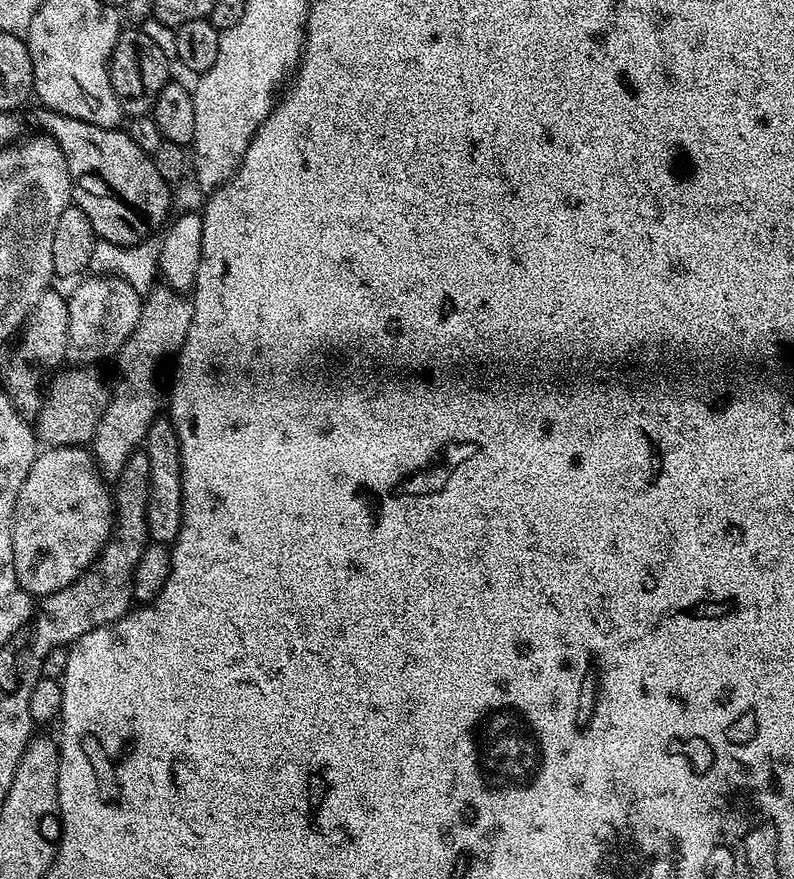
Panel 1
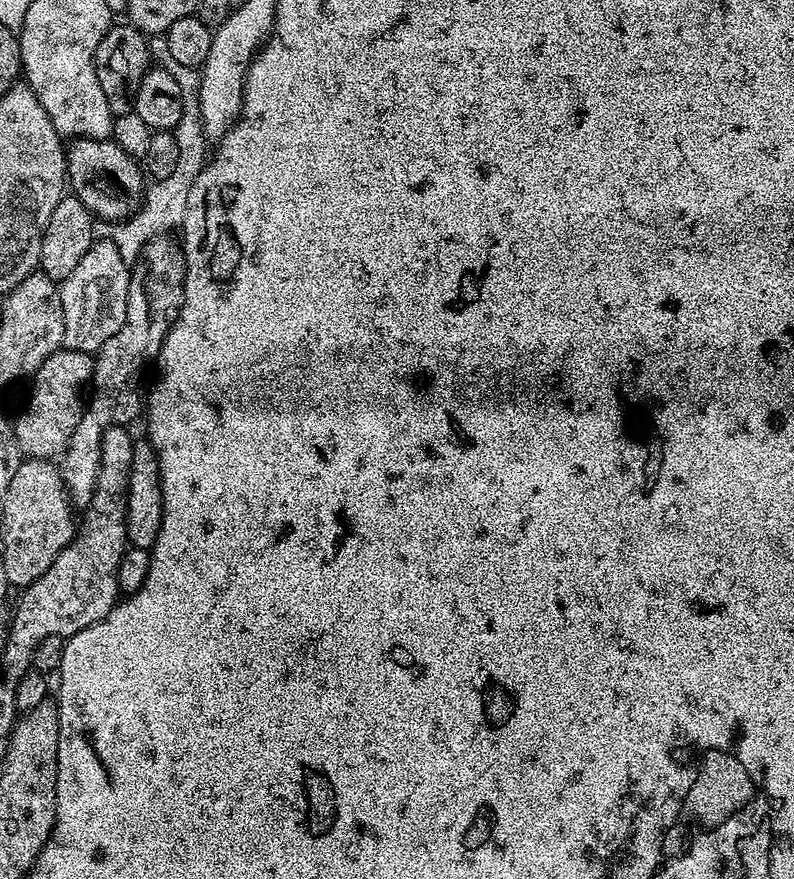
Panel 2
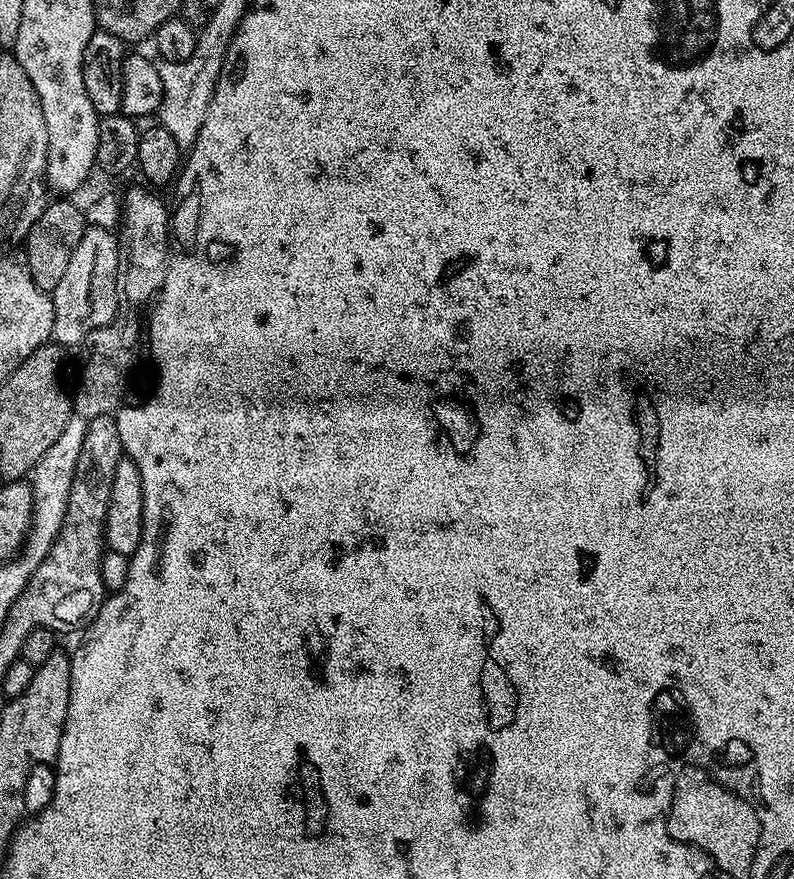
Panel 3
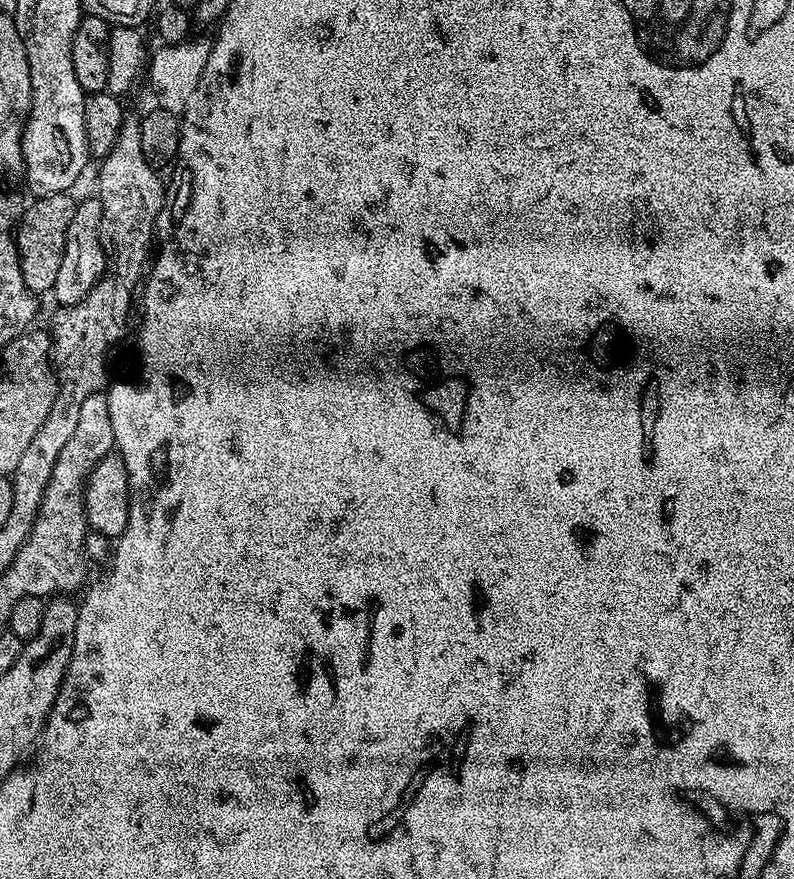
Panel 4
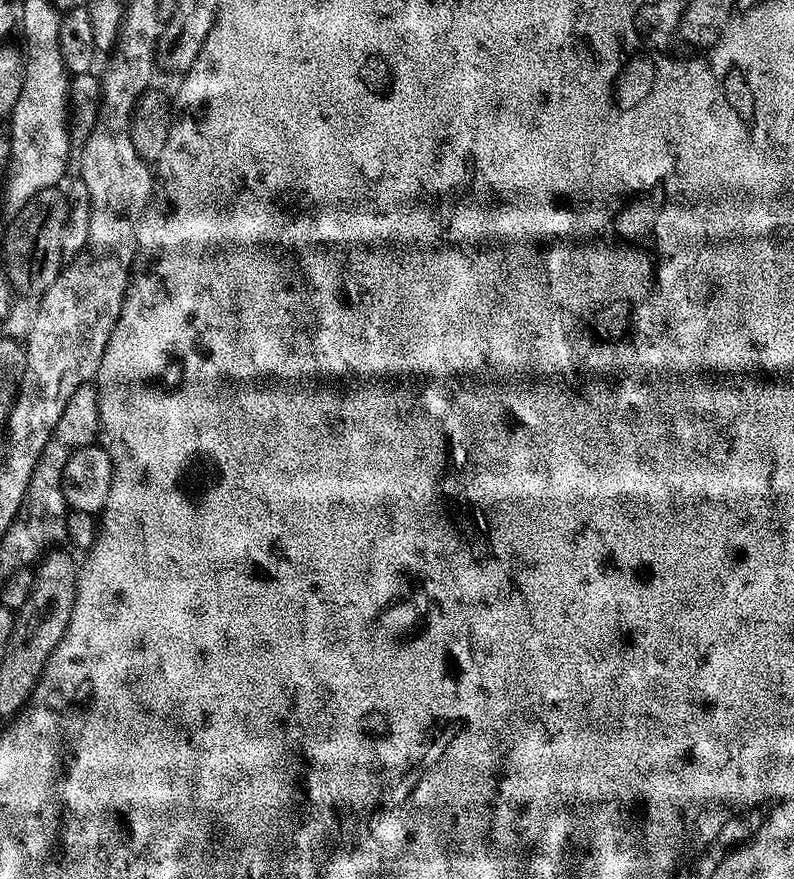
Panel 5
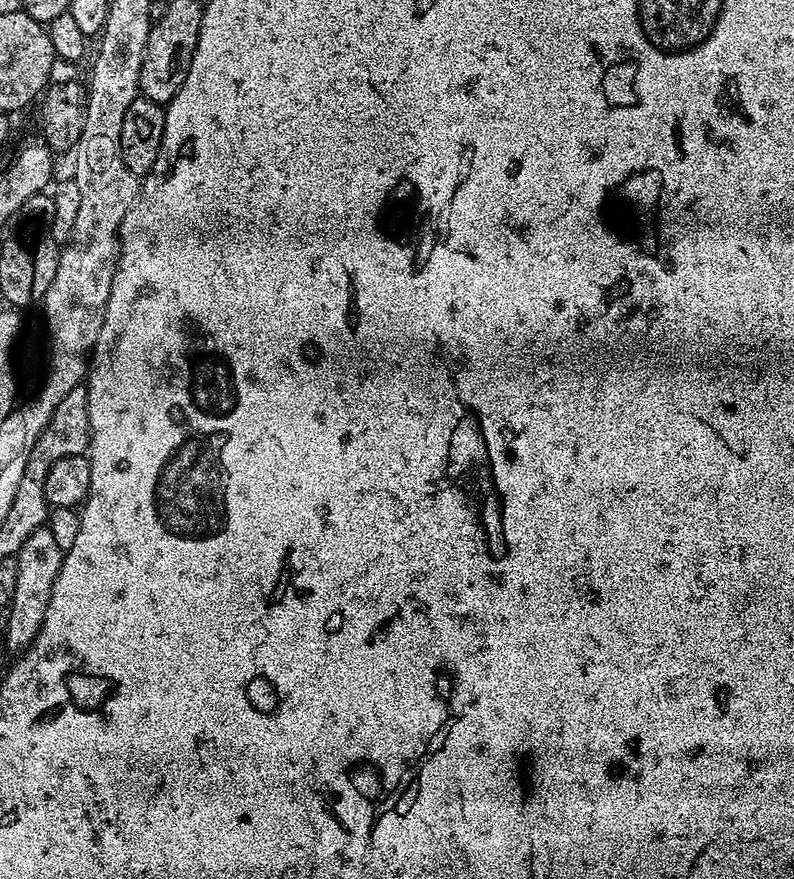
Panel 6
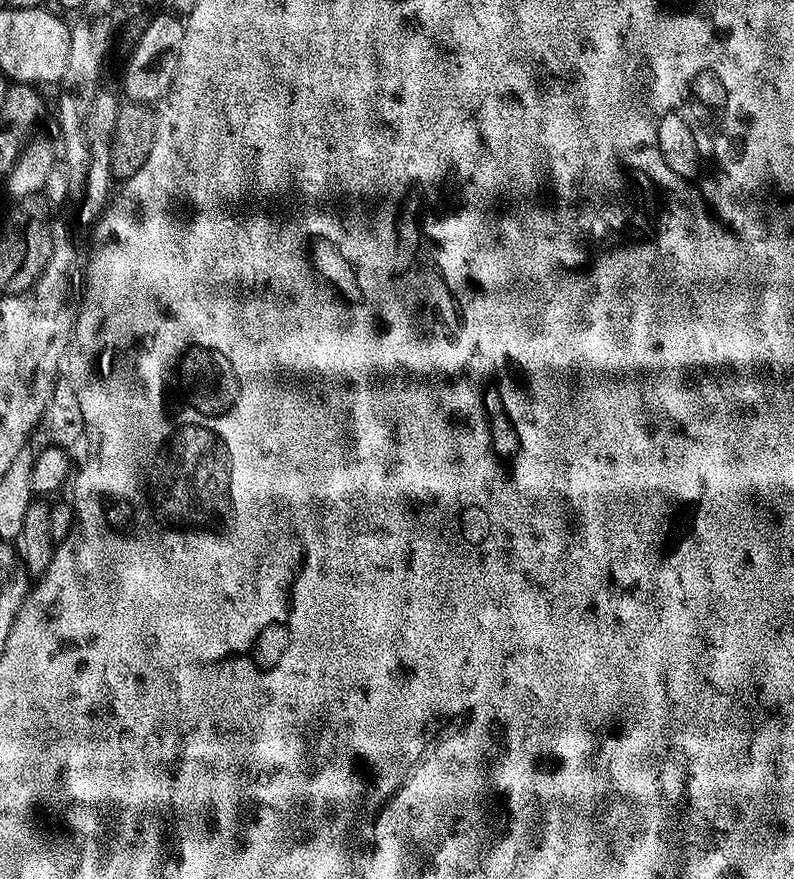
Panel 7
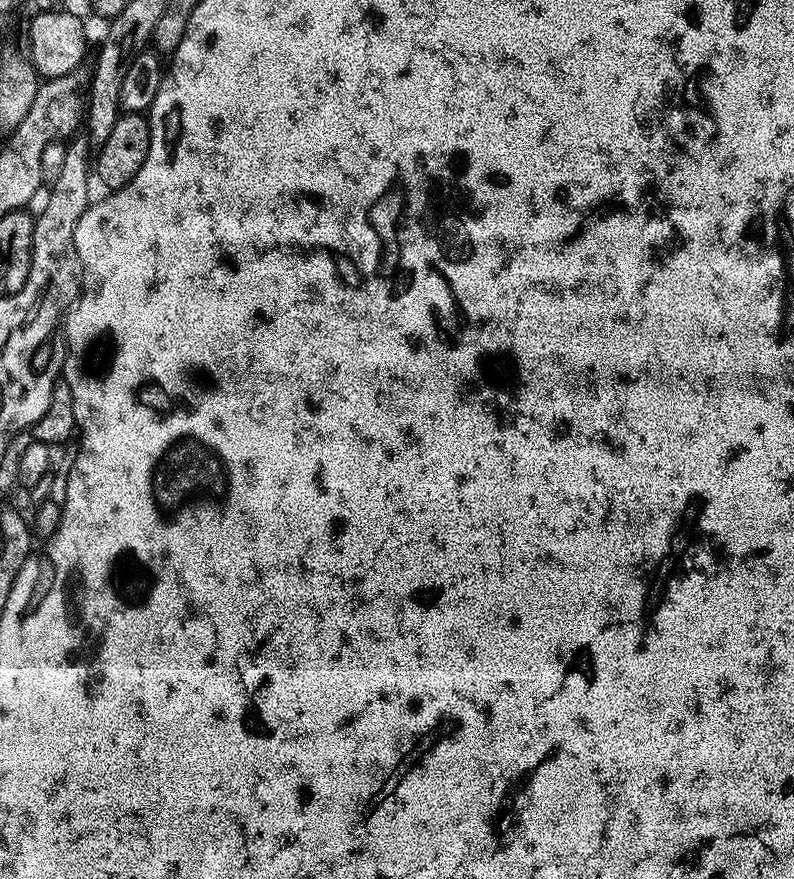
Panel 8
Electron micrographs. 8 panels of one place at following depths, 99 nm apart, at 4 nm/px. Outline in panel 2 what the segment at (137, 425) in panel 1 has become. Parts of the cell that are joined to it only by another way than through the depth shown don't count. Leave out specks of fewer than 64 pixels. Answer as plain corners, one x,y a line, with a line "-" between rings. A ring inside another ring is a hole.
171,235
153,236
144,245
142,258
137,259
131,269
130,290
126,298
126,322
122,330
114,334
114,338
101,346
95,357
90,384
91,387
96,387
96,393
87,401
78,422
78,430
74,430
74,438
70,438
58,464
60,477
64,480
69,497
80,506
91,501
100,469
102,440
106,430
131,425
131,420
136,420
139,416
141,419
146,408
146,396
143,391
139,392
140,371
151,360
153,363
159,357
168,329
180,314
184,301
185,253
180,252
179,246
168,236

